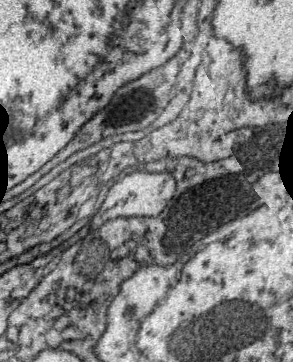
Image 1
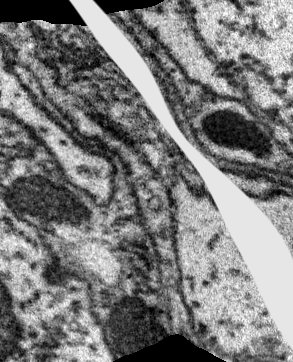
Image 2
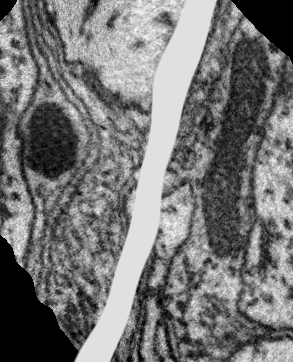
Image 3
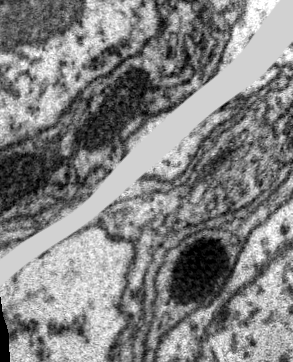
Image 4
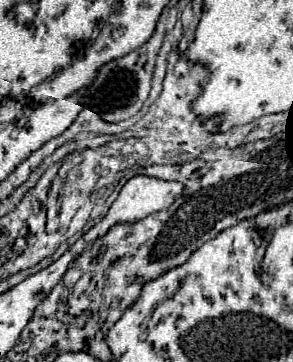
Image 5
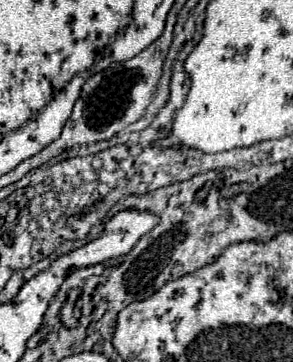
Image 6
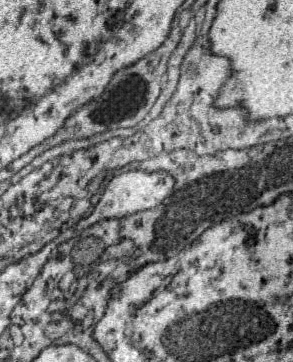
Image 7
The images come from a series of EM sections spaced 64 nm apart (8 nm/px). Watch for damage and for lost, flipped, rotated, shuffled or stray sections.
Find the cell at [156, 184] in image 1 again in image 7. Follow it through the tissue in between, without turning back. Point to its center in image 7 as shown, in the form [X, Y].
[132, 192]

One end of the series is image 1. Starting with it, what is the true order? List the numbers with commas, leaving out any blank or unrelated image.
1, 7, 5, 3, 4, 6, 2

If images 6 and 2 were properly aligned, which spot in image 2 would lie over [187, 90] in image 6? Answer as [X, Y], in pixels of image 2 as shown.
[261, 198]

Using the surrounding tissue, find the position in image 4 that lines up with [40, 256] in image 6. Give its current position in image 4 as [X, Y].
[255, 100]

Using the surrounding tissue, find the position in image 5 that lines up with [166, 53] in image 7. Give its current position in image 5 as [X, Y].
[154, 51]

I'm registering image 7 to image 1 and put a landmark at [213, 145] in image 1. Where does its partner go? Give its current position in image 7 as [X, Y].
[207, 135]

